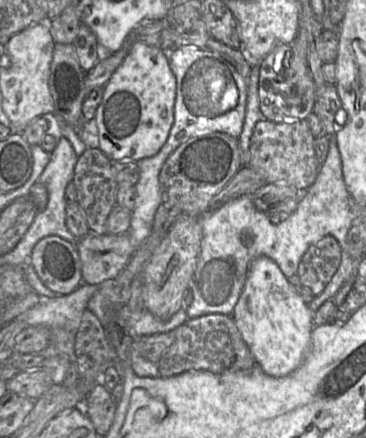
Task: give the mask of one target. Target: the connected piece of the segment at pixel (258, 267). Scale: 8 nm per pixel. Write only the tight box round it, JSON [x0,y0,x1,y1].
[232,257,313,377]

